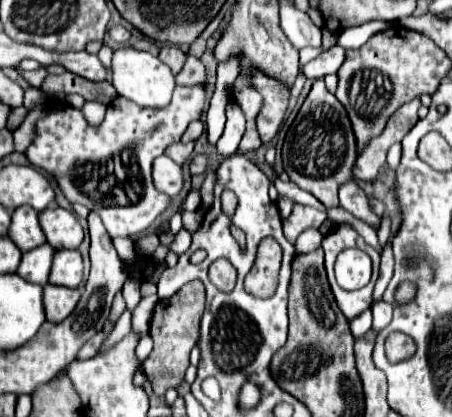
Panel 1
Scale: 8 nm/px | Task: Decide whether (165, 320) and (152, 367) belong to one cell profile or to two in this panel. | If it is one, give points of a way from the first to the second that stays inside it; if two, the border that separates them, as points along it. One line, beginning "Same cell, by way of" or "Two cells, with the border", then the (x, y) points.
Same cell, by way of (167, 344)

